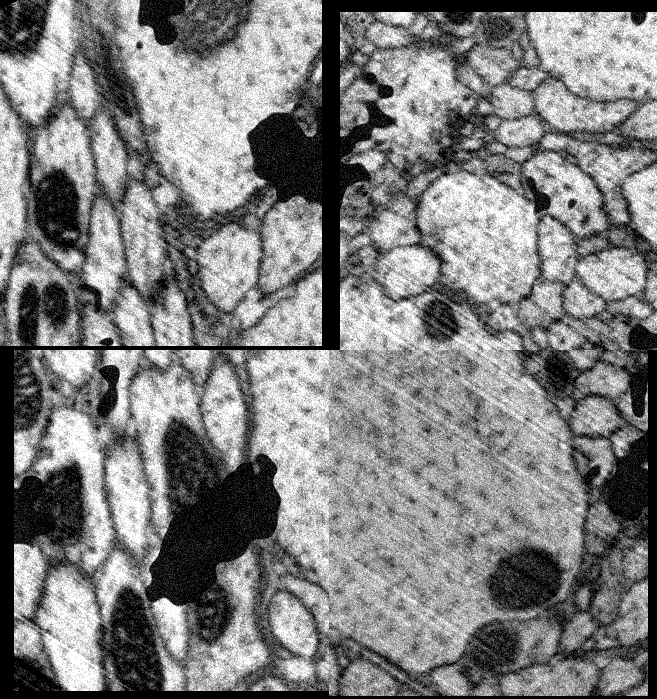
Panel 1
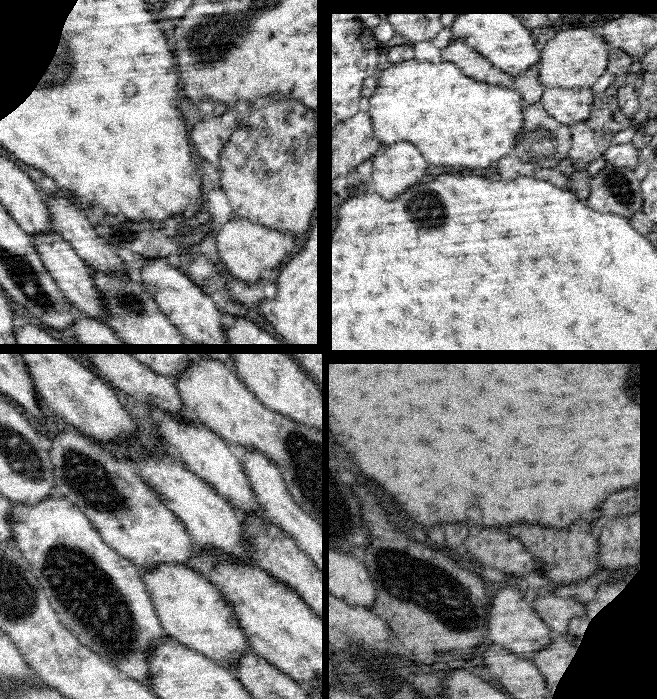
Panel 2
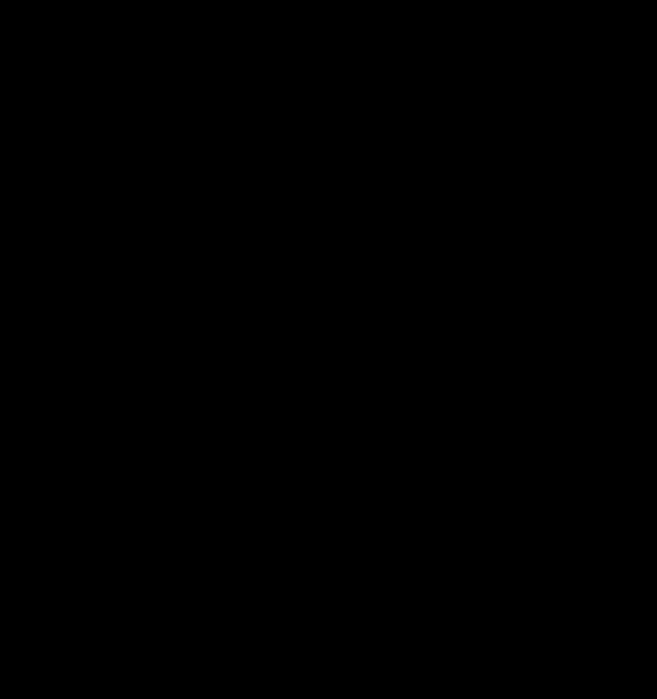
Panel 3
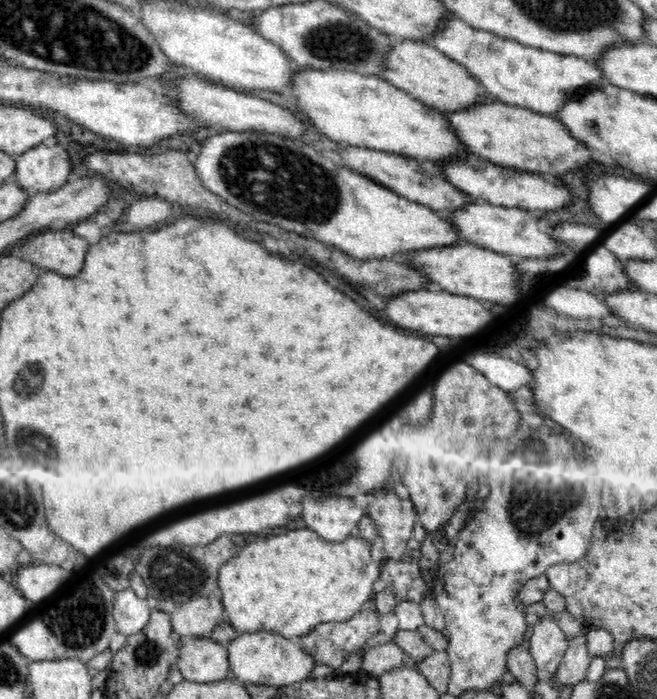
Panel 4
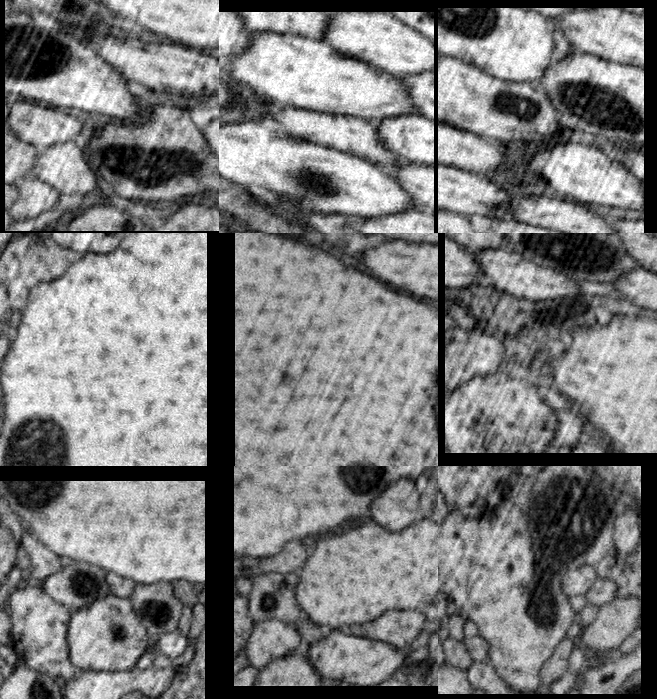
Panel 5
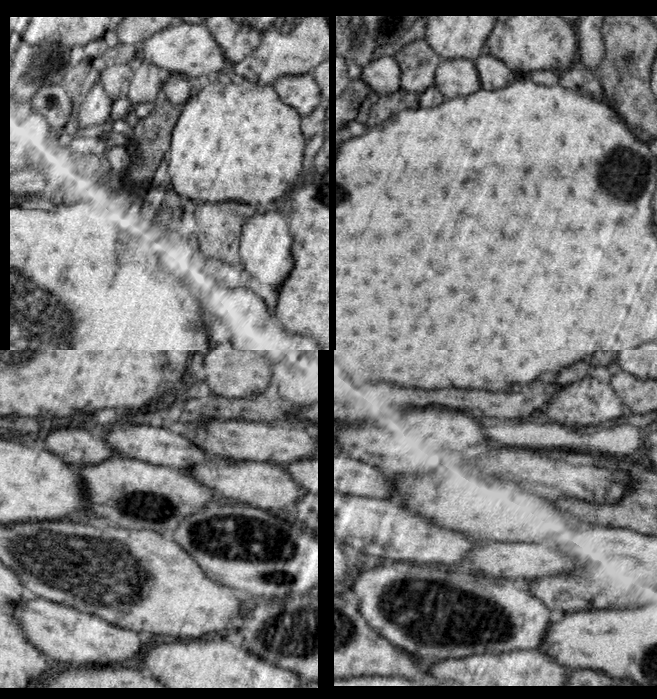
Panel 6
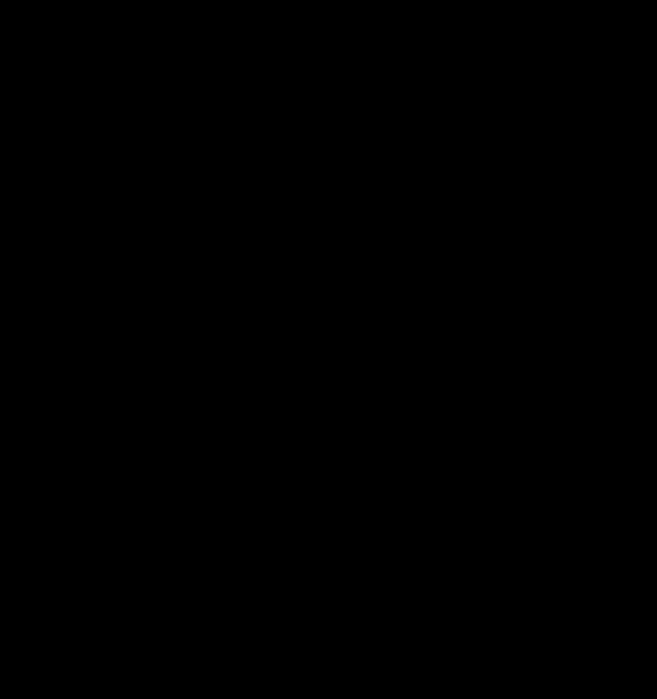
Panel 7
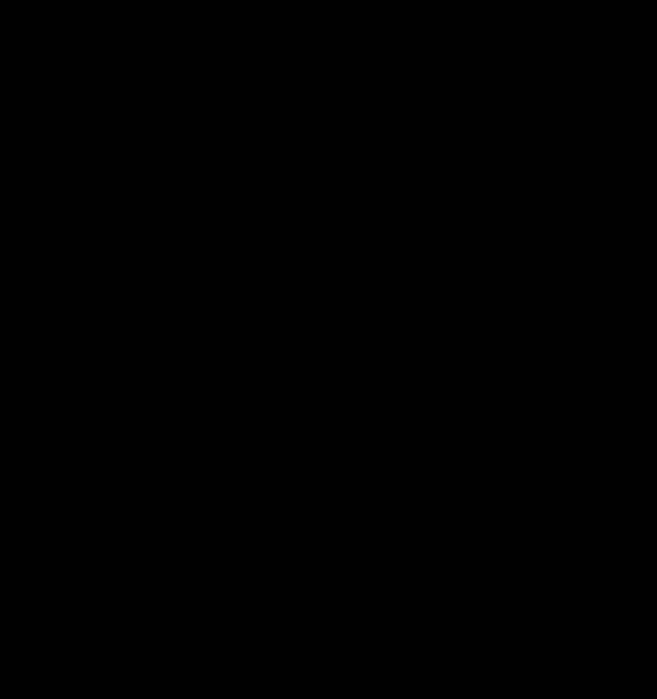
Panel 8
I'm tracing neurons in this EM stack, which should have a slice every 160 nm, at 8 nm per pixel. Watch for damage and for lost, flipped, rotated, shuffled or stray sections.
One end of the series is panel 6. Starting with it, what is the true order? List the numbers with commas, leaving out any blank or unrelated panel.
6, 1, 2, 5, 4

